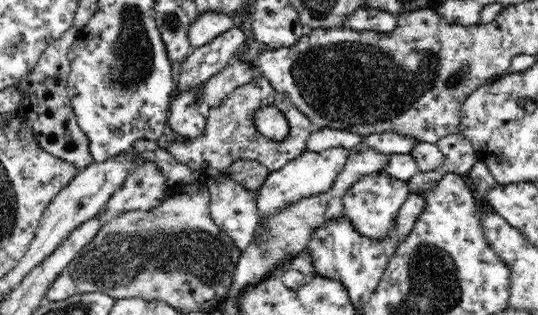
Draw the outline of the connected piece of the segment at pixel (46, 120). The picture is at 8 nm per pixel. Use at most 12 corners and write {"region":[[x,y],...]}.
{"region":[[72,25],[17,82],[43,150],[81,169],[93,163],[66,85]]}

